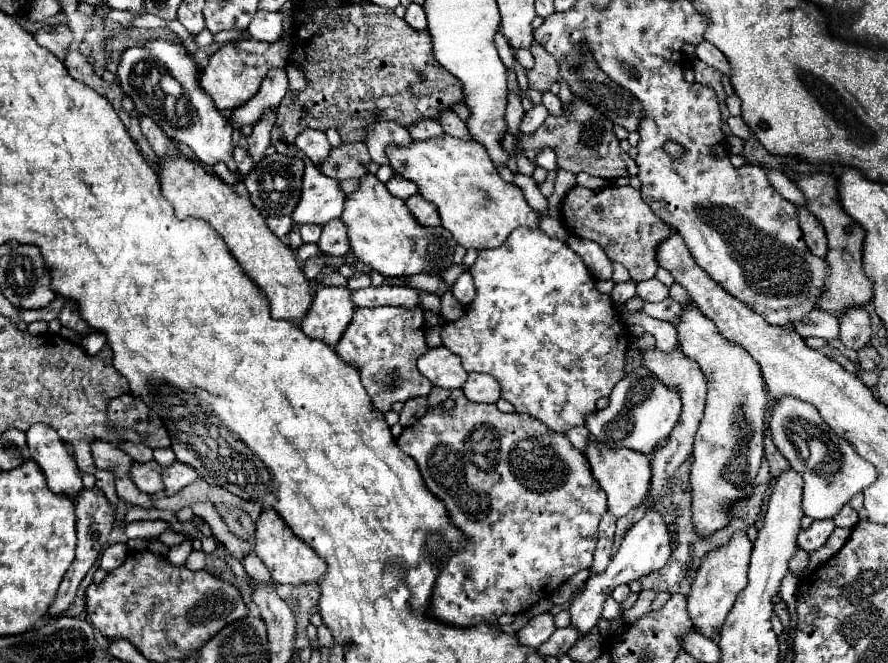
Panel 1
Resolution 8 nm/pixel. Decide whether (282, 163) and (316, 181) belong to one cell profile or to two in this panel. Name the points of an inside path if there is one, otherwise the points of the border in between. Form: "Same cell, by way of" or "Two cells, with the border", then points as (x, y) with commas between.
Two cells, with the border (277, 152), (279, 154), (288, 154), (288, 156), (298, 156), (305, 163), (301, 198), (291, 215)

